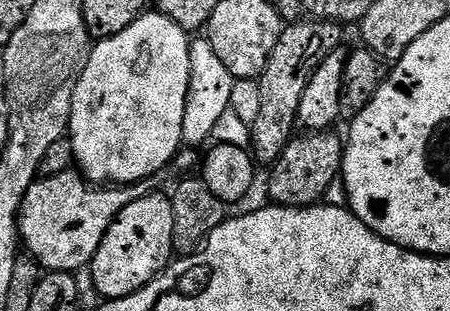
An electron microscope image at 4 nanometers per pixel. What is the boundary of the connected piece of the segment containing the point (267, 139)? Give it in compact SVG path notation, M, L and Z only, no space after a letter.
M308 18L291 22L284 27L277 46L273 46L273 54L269 54L269 62L263 75L258 77L261 88L261 114L250 124L250 151L260 165L274 165L281 158L285 146L293 139L297 128L297 106L301 106L301 94L305 94L305 86L309 86L309 78L325 62L329 53L336 51L343 40L344 29L338 23Z

